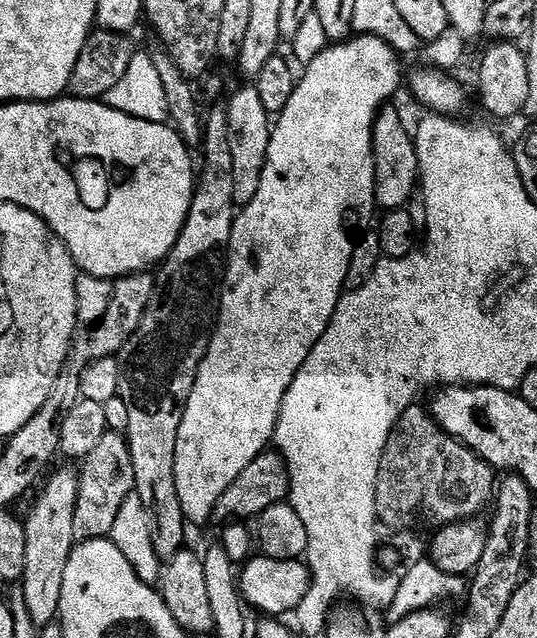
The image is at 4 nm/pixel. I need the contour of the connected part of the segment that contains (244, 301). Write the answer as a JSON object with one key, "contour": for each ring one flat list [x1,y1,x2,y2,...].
{"contour":[[354,36,345,42,331,45,305,67,306,75,303,78,301,75,297,79,292,100,288,100,288,108,284,108,273,123,268,144,268,160,260,176,260,188,256,188,256,196,237,211,234,220,230,237,230,258,226,262,226,280,222,283,222,300,218,304,214,335,210,338,210,347,200,364,200,372,196,376,192,396,188,396,184,420,180,424,180,436,176,436,176,492,180,492,180,508,187,523,211,521,220,496,224,496,224,492,232,488,232,484,242,475,244,468,248,468,248,464,256,460,256,456,267,453,268,447,274,440,276,420,280,416,280,404,284,404,284,396,288,388,292,388,292,380,296,380,296,372,300,372,304,360,308,360,312,348,316,348,320,336,324,336,336,312,338,301,344,293,348,264,352,264,352,252,360,235,369,227,366,225,369,224,374,210,376,211,374,121,383,106,393,99,390,97,397,92,398,85,401,82,403,85,404,74,402,78,402,66,398,61,400,61,399,53,384,40,374,37]]}

